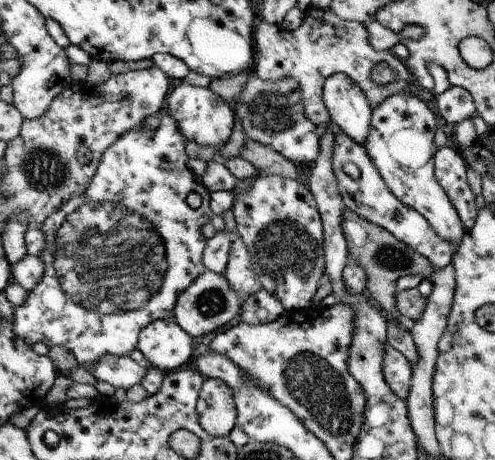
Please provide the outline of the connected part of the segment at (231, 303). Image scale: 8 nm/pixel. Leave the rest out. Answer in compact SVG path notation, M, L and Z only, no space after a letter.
M207 270L181 294L173 320L182 327L182 330L186 331L186 334L200 338L200 336L220 330L228 322L232 322L240 314L242 304L243 302L240 302L238 294L230 288L230 283L224 275L214 274Z

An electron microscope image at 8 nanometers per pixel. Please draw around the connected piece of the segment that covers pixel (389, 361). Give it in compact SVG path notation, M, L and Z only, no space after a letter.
M384 344L384 358L382 358L382 372L386 384L392 388L392 392L405 400L410 392L410 378L412 378L412 365L408 358L399 350Z

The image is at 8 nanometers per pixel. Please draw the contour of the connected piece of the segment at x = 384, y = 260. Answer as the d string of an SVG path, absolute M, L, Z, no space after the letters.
M348 208L344 210L342 230L349 246L349 261L362 266L366 271L366 288L370 292L370 296L378 302L380 312L391 318L396 318L406 330L410 331L414 326L414 321L402 316L395 308L397 281L400 276L407 274L420 274L423 279L430 279L435 270L430 259L420 256L418 252L414 252L412 248L392 236L390 232L368 222Z

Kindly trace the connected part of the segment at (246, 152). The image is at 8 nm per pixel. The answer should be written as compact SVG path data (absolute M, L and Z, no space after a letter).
M248 139L240 150L240 157L253 164L262 174L278 175L282 178L299 178L299 172L291 160L283 154L264 146L260 142Z

